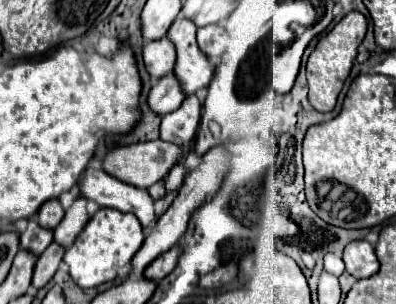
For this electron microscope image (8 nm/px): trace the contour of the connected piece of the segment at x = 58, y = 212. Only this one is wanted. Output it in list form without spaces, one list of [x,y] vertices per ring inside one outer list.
[[[58,199],[46,201],[38,211],[38,223],[48,229],[54,229],[62,221],[62,217],[64,217],[64,209]]]

